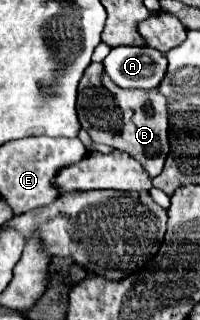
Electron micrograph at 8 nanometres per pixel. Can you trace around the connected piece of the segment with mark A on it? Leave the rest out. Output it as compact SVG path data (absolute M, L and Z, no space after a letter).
M116 46L104 58L106 74L122 88L158 88L166 66L166 58L148 46Z

